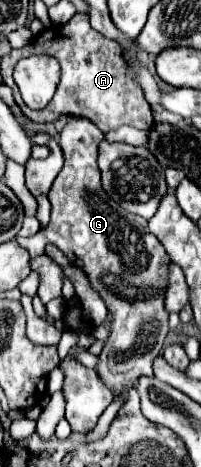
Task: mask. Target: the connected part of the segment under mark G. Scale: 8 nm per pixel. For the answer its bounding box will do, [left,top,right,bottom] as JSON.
[16,115,172,395]

